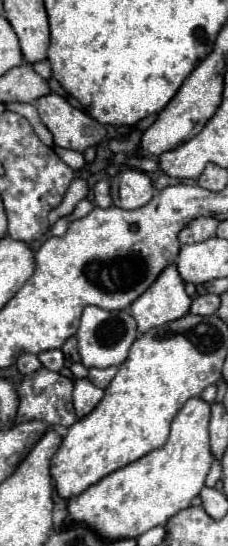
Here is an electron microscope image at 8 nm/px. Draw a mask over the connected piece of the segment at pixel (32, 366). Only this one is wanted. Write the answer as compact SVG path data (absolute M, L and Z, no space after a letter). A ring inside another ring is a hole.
M24 353L24 355L20 355L16 365L18 365L18 371L20 371L20 373L24 373L24 375L34 373L34 371L38 371L38 369L42 367L40 359L38 359L36 355L32 355L32 353Z

